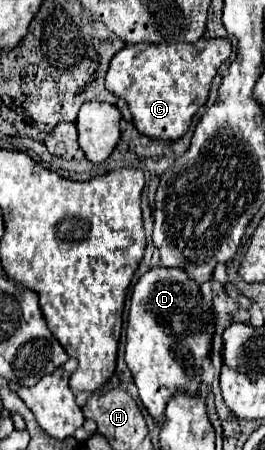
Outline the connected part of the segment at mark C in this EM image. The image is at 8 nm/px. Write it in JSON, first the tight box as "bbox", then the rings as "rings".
{"bbox":[106,39,230,141],"rings":[[[200,39],[196,43],[176,43],[176,45],[154,45],[154,43],[126,45],[110,61],[106,73],[106,89],[128,103],[132,121],[138,131],[154,139],[158,137],[162,141],[176,141],[188,131],[194,113],[206,103],[212,79],[218,73],[218,67],[228,59],[228,55],[230,55],[228,39]]]}

